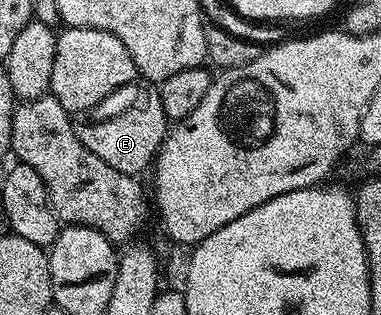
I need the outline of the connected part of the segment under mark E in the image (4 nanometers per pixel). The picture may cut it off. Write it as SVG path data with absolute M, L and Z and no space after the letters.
M147 86L147 89L124 112L119 112L116 116L109 117L108 120L99 120L96 124L82 125L80 123L77 131L79 141L89 150L93 150L93 154L97 154L97 158L102 158L109 166L113 166L113 170L121 170L121 174L138 177L139 172L145 171L146 168L148 171L152 167L155 157L159 154L159 148L167 137L169 121L165 114L165 106L161 106L158 87Z

